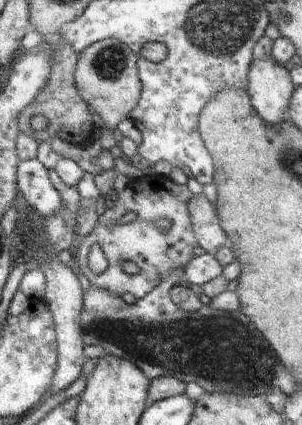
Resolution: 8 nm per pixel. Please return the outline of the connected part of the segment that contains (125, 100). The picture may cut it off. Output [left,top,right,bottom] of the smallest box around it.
[75,39,142,131]

